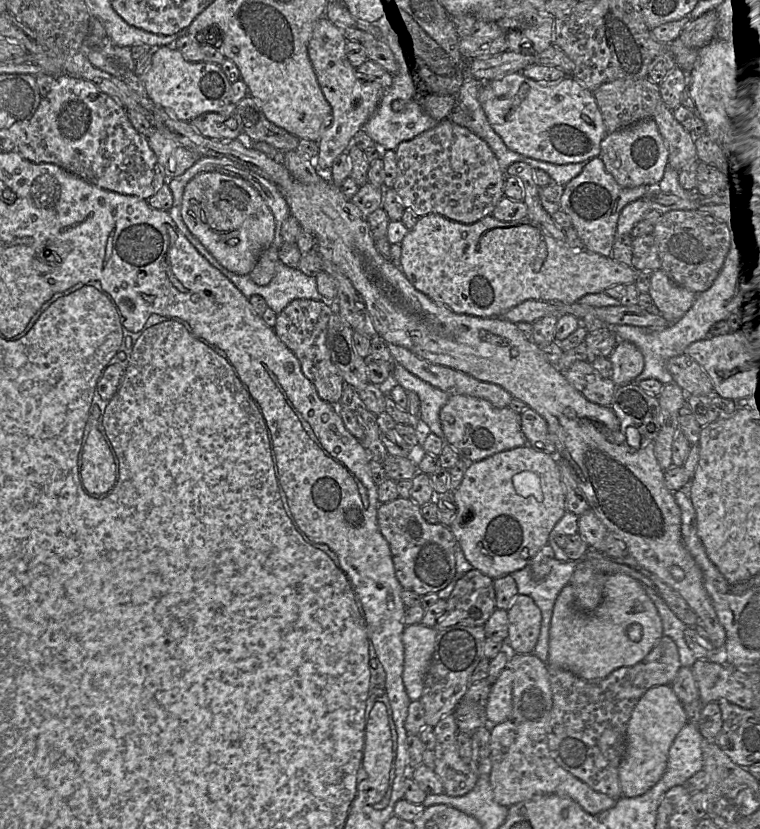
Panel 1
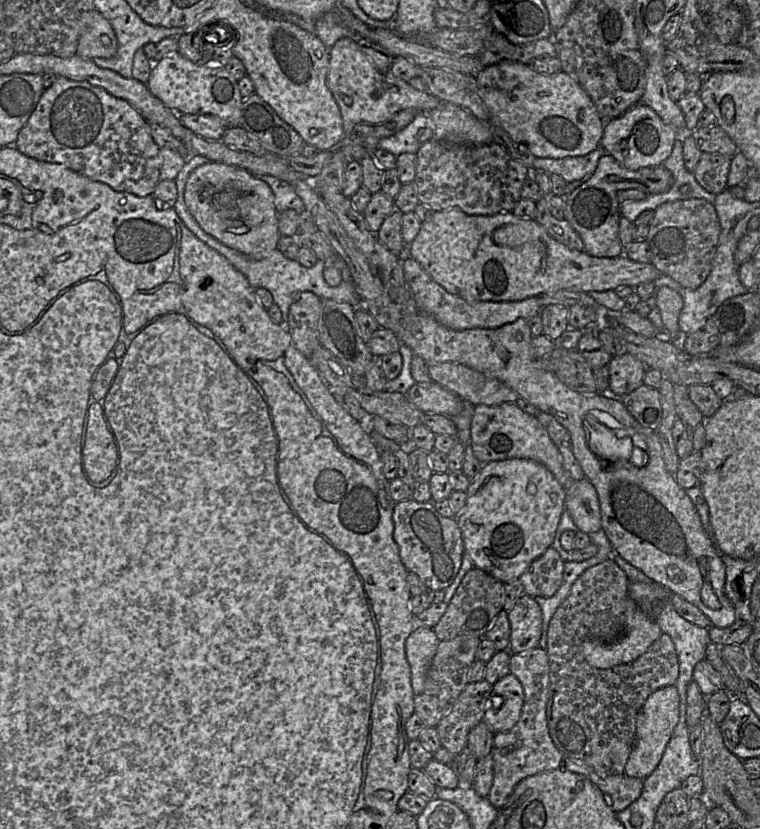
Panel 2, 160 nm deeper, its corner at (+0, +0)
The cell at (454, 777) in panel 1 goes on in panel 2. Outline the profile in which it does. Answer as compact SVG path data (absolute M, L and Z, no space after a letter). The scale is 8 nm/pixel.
M485 680L468 683L450 711L435 727L441 746L458 756L468 746L470 731L483 721L493 685Z

